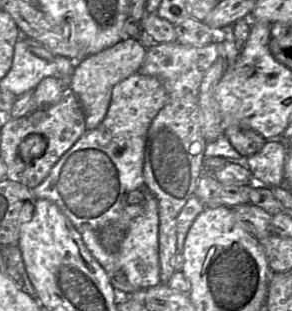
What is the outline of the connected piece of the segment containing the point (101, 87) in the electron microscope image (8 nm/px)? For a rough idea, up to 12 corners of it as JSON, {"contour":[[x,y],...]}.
{"contour":[[133,38],[76,61],[69,88],[87,130],[105,118],[114,87],[139,71]]}

